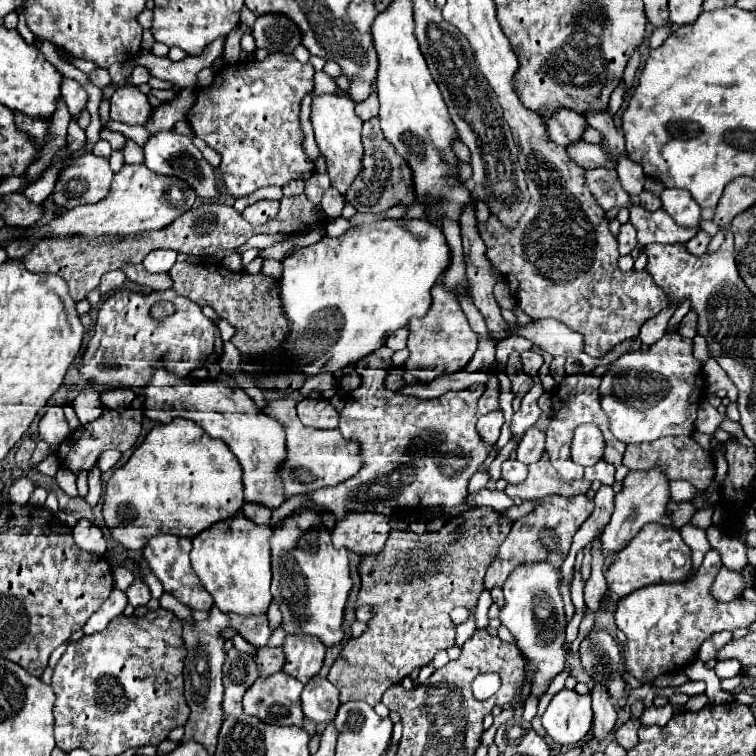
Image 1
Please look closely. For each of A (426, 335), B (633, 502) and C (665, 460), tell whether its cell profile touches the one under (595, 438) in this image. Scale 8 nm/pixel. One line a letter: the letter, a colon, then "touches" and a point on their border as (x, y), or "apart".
A: apart
B: apart
C: apart

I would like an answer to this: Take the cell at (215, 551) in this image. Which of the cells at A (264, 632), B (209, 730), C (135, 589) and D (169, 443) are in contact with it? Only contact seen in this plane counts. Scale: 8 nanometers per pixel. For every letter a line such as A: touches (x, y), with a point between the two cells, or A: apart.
A: touches (246, 615)
B: touches (220, 610)
C: apart
D: touches (214, 523)

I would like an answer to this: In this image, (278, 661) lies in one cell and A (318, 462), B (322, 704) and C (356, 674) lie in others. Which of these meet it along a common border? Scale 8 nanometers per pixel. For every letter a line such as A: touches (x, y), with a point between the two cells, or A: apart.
A: apart
B: apart
C: apart

